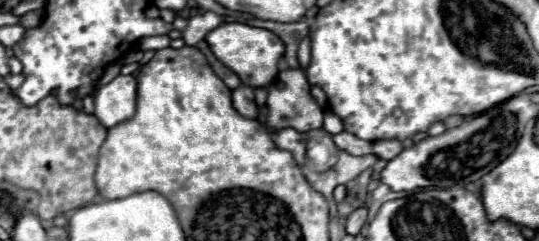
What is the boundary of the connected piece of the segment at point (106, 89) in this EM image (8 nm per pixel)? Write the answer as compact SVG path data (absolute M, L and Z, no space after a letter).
M118 75L98 91L98 95L94 97L94 115L104 127L110 129L134 117L136 85L138 83L134 75Z

